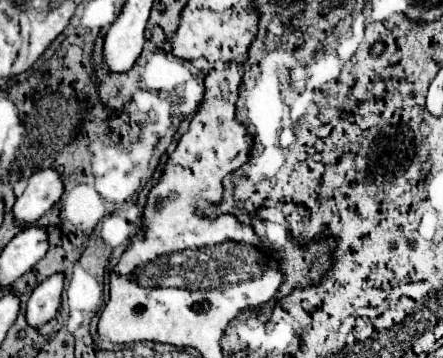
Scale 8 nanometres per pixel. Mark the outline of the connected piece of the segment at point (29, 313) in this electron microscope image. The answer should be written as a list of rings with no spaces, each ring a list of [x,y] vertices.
[[[60,273],[44,279],[30,295],[26,305],[26,321],[30,327],[40,329],[44,323],[48,323],[58,307],[60,307],[60,295],[62,295],[64,277]]]

